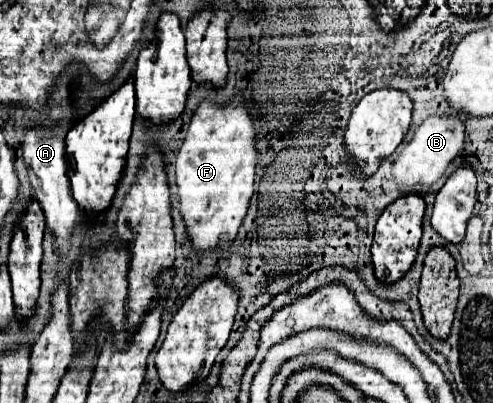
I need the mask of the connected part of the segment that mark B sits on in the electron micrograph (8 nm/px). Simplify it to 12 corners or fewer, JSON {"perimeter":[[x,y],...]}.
{"perimeter":[[428,116],[394,162],[400,188],[434,184],[464,142],[462,116]]}

